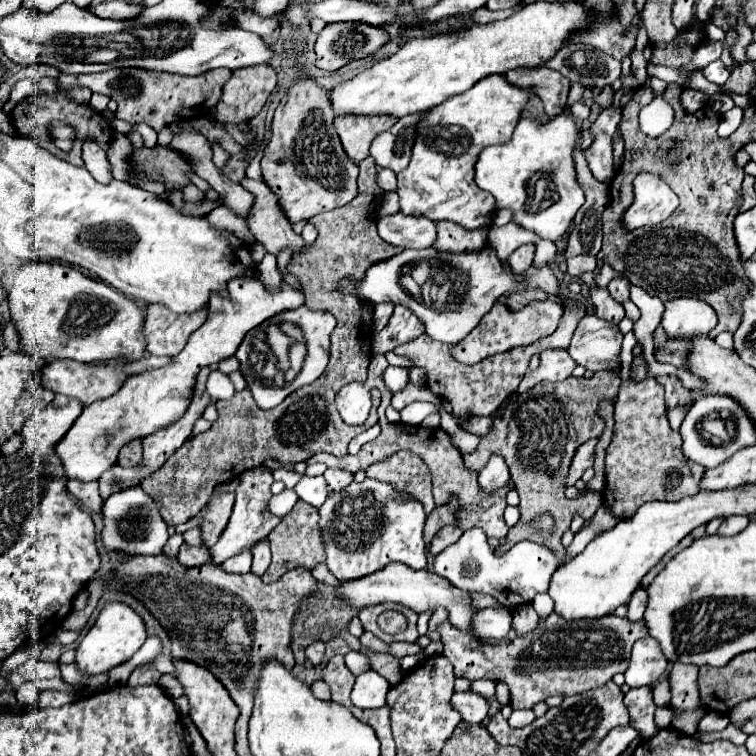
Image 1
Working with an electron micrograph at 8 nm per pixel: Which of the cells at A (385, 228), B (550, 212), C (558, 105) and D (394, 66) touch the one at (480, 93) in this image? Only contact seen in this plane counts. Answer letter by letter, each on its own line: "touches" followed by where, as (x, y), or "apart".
A: touches (417, 214)
B: touches (478, 157)
C: touches (519, 86)
D: touches (465, 90)

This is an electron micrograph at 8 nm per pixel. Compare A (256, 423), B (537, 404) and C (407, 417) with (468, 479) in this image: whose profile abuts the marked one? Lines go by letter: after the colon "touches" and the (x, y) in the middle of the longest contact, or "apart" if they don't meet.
A: touches (326, 452)
B: touches (464, 463)
C: touches (409, 424)

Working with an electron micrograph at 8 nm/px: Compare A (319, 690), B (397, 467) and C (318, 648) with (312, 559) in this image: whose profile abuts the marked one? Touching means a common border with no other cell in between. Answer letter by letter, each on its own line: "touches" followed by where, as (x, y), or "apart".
A: apart
B: apart
C: apart

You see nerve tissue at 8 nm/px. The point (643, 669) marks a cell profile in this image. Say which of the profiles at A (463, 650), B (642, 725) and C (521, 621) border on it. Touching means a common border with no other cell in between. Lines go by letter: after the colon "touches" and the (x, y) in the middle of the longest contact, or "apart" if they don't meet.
A: touches (631, 652)
B: touches (642, 686)
C: apart

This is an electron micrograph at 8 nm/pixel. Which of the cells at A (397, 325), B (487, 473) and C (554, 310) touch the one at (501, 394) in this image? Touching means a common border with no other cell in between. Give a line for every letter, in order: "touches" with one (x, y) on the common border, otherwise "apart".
A: touches (407, 342)
B: apart
C: touches (509, 348)

